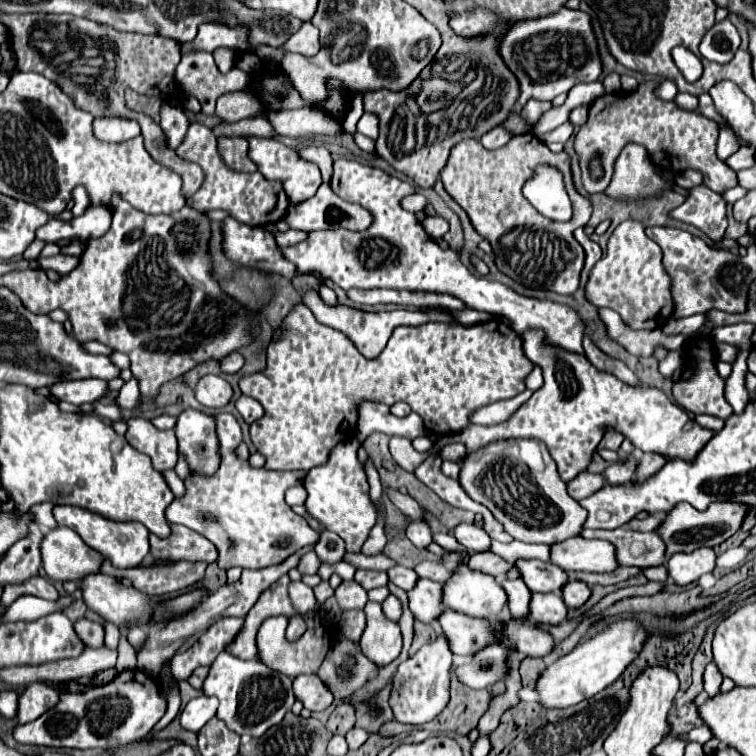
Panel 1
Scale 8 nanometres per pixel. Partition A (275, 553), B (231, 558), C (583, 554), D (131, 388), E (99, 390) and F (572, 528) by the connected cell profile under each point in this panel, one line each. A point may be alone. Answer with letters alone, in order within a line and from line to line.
A B
C
D
E
F

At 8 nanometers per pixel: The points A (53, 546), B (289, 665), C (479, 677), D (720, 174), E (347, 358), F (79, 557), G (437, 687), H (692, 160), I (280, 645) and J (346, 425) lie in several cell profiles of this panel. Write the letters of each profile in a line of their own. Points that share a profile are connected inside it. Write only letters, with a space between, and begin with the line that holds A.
A F
B I
C
D H
E J
G

